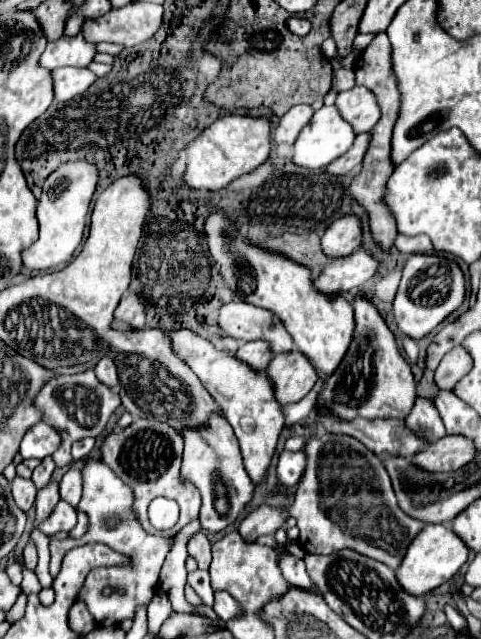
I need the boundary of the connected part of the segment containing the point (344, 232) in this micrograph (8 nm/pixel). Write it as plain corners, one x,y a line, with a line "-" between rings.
347,216
335,220
321,238
321,250
329,258
343,258
353,254
361,244
361,220

